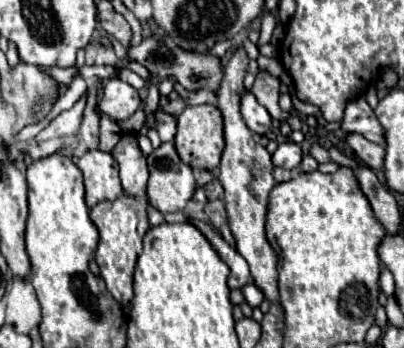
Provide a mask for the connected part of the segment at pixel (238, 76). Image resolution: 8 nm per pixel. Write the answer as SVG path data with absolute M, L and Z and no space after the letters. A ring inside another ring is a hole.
M240 46L232 54L232 58L224 64L222 80L216 88L216 106L222 112L224 118L224 140L226 148L222 152L222 162L218 166L218 180L224 186L224 202L228 212L228 224L236 240L236 250L244 256L244 260L250 264L250 274L256 282L256 286L264 292L266 298L270 298L274 304L278 302L278 286L276 286L276 254L270 248L266 234L264 234L264 222L266 222L266 206L268 206L268 192L276 184L272 176L272 162L266 148L260 144L260 136L250 132L246 128L246 122L240 112L240 98L246 94L244 88L244 76L248 72L248 54Z

